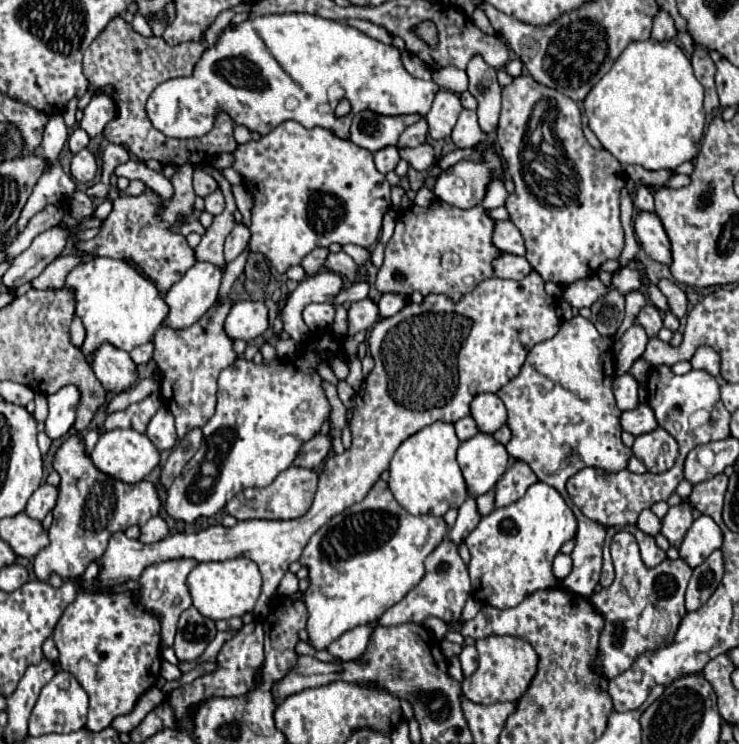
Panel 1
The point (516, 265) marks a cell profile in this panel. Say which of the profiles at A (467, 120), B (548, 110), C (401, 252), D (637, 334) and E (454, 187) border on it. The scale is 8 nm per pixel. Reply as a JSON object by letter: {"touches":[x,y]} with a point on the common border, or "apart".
{"A":"apart","B":{"touches":[528,262]},"C":{"touches":[492,262]},"D":"apart","E":"apart"}

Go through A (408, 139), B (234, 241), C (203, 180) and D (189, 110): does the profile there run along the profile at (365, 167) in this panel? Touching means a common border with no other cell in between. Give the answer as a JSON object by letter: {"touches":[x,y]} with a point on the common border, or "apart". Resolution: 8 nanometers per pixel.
{"A":"apart","B":{"touches":[249,236]},"C":"apart","D":{"touches":[307,127]}}

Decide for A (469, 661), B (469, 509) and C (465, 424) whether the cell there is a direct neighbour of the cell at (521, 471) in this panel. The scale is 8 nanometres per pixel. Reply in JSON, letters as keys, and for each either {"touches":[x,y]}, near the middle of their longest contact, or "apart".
{"A":"apart","B":"apart","C":"apart"}

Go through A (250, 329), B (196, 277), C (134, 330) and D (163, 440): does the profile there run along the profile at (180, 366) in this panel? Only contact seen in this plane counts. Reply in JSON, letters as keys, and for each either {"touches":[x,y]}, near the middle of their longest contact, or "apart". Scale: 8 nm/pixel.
{"A":{"touches":[224,323]},"B":{"touches":[194,322]},"C":{"touches":[156,330]},"D":{"touches":[173,418]}}

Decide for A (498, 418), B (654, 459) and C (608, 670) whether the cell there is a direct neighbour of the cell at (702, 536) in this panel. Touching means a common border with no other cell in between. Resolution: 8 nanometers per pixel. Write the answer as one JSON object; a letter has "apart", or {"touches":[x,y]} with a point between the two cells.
{"A":"apart","B":"apart","C":{"touches":[686,563]}}

